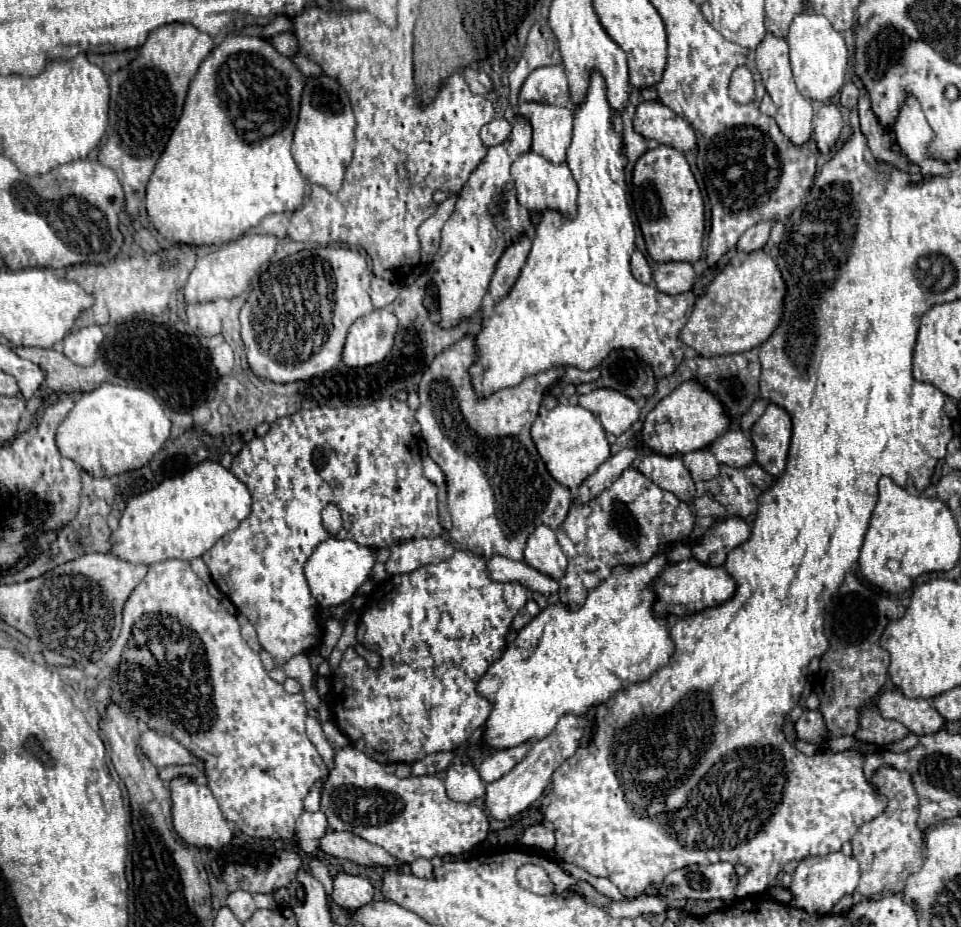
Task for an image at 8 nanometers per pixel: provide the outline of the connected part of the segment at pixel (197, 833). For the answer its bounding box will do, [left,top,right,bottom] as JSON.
[170,777,234,849]

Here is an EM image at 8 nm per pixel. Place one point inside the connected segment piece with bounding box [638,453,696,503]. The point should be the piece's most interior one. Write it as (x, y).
(669, 473)

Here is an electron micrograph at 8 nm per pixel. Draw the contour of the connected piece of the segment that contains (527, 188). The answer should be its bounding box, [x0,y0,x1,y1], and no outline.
[512,151,578,217]

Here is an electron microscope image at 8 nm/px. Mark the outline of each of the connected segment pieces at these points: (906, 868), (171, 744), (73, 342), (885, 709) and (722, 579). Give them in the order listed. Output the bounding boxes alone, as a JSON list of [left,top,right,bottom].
[[852,765,922,899],[138,729,200,767],[64,325,102,365],[878,691,944,737],[652,559,736,615]]

